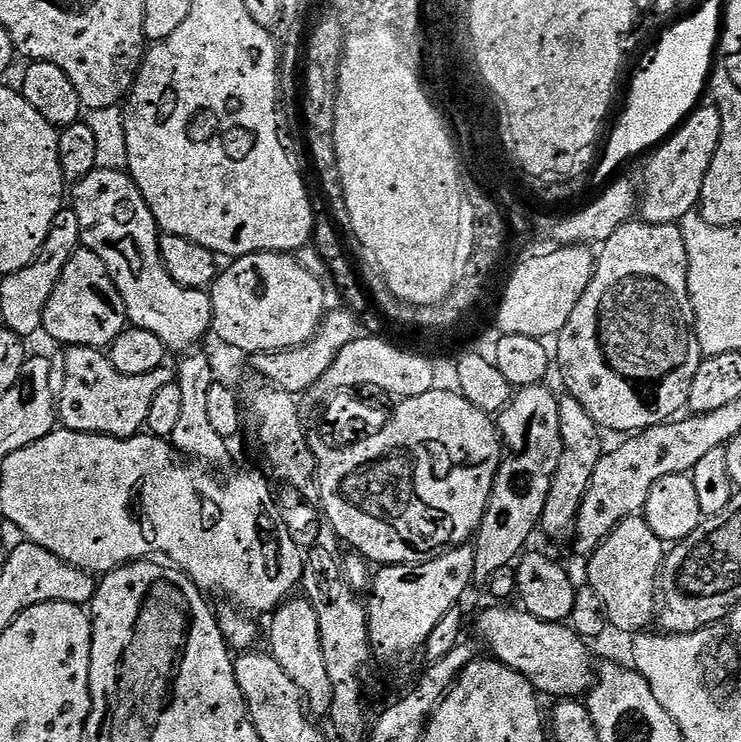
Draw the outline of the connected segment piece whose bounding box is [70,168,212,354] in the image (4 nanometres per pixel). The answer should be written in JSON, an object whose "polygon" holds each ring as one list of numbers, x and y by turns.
{"polygon":[[95,168,90,174,86,174,86,178,75,181,70,196,74,201,74,207,78,214,78,226,80,227,80,243,83,247,88,248,94,254,98,254,98,258,102,258,102,262,106,262,106,270,110,270,110,278,114,278,114,286,118,286,118,294,122,294,122,302,126,306,126,314,128,315,128,323,131,327,141,328,142,330,150,330,150,334,155,334,162,342,162,346,169,353,180,352,179,354,188,354,193,351,192,348,204,335,209,335,212,327,212,297,203,288,187,288,186,286,178,286,178,282,174,282,174,278,170,278,170,270,166,270,164,259,160,253,161,229,158,227,154,214,150,210,150,206,146,206,146,202,142,198,142,194,138,190,138,186,128,175,127,171,118,169,102,169]]}

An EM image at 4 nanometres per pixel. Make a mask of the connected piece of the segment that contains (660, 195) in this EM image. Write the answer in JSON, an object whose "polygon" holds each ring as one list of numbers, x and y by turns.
{"polygon":[[707,103,693,108,687,119,647,157,644,181,638,184,638,216,643,223,675,224,686,214,697,211,706,170,714,162,722,138,722,114,715,103]]}

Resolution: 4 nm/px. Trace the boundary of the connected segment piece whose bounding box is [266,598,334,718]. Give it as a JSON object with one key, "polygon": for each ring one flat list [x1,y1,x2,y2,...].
{"polygon":[[289,598,271,613,272,625,266,628,267,647,270,654,286,670,290,682,298,686,304,696,304,703,313,717,327,717,334,694,330,687,330,677,326,674,326,662,322,655,322,634,318,630,318,614,314,614,310,601,303,598]]}

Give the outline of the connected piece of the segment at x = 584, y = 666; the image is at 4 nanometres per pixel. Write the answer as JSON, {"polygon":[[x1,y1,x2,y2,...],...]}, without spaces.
{"polygon":[[492,606,480,616,476,628,482,639,488,643,493,657,507,668,513,668,527,678,537,693,545,697,580,698,591,689,594,683,594,664,588,653,589,645,567,623,551,624,534,618,534,614,519,607]]}

